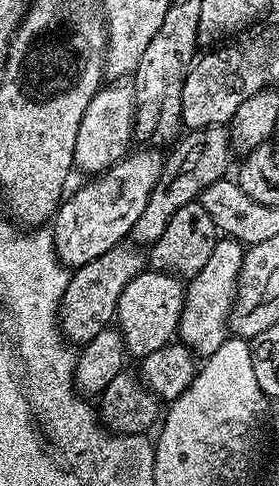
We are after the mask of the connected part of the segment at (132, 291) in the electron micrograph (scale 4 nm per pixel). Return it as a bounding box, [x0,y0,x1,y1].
[116,267,185,359]

